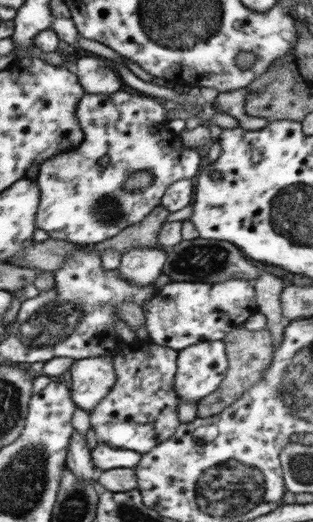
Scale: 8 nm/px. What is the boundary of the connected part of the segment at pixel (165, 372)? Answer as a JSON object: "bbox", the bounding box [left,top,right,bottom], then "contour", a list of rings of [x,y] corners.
{"bbox":[89,340,180,454],"contour":[[[150,340],[125,343],[113,355],[116,381],[89,415],[90,427],[94,427],[99,444],[144,454],[175,433],[180,424],[180,399],[174,390],[177,358],[177,350]]]}

